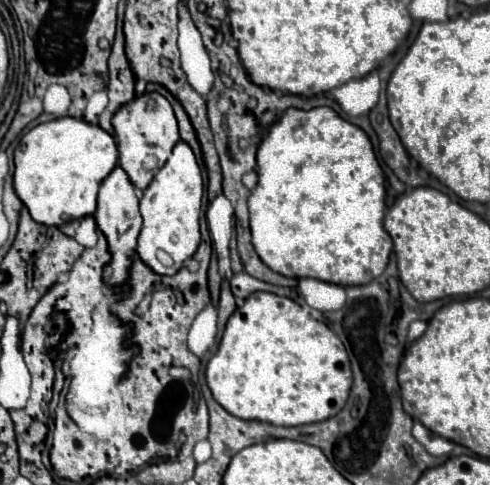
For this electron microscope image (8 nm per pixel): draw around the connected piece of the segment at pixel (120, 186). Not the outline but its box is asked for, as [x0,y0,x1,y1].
[94,165,142,287]

